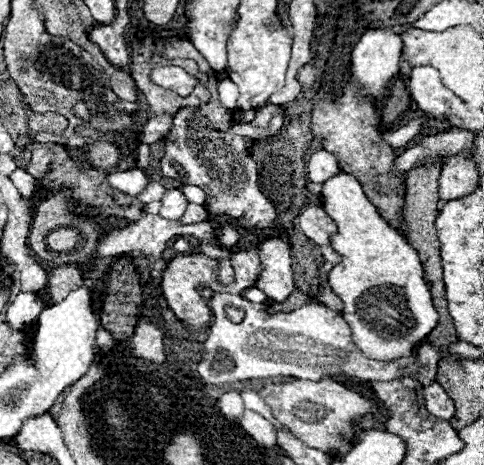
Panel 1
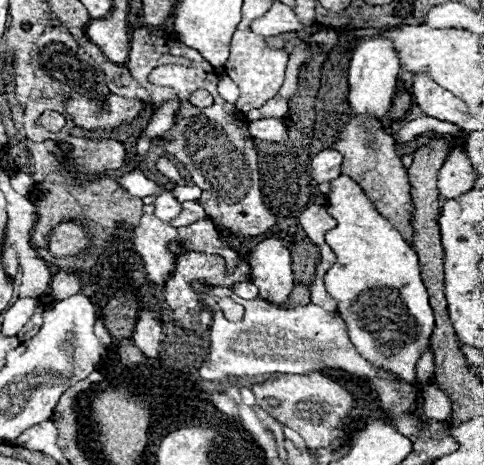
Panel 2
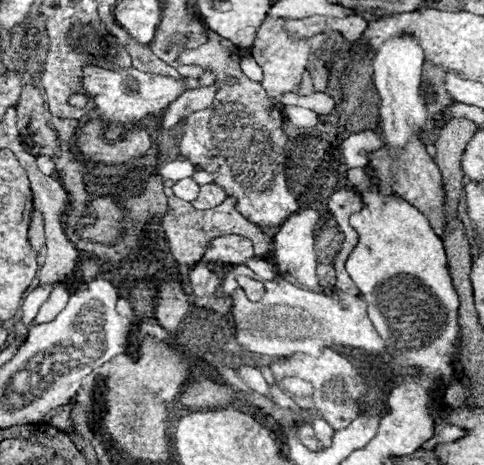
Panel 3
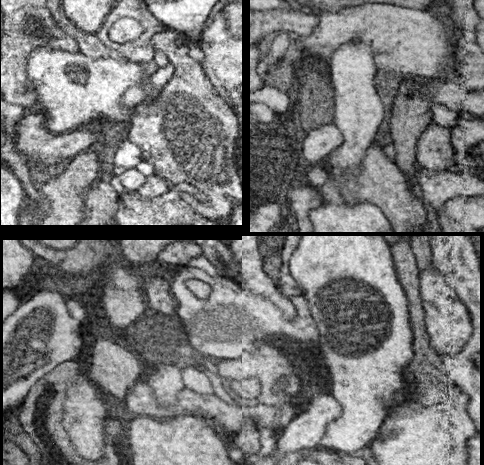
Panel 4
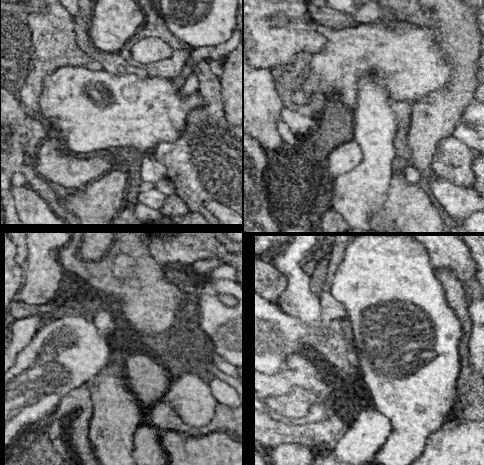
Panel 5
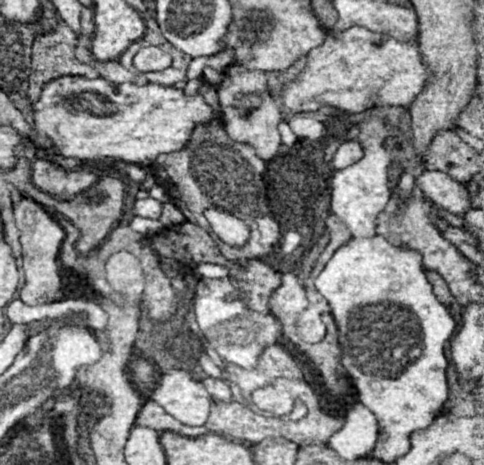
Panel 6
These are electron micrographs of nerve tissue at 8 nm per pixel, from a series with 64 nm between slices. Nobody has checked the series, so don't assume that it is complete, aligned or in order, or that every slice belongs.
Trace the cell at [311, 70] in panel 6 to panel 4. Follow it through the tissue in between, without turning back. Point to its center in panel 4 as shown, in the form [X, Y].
[407, 43]

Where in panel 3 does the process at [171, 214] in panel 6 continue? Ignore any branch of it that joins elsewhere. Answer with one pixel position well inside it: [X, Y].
[211, 195]

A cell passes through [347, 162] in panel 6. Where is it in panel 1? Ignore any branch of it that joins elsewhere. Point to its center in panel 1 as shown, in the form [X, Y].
[323, 165]

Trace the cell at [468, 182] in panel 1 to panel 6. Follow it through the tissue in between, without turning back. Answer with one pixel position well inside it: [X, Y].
[446, 153]

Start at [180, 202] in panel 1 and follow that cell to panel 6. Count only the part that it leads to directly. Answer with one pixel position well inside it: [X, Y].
[152, 209]

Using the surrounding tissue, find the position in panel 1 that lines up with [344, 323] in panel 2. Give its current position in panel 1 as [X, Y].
[344, 323]

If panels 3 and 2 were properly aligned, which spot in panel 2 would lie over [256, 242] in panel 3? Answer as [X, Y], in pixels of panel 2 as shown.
[232, 259]

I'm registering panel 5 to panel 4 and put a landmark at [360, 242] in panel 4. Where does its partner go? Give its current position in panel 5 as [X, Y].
[403, 261]

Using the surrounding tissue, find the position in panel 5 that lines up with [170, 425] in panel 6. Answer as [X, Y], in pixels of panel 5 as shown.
[174, 425]

